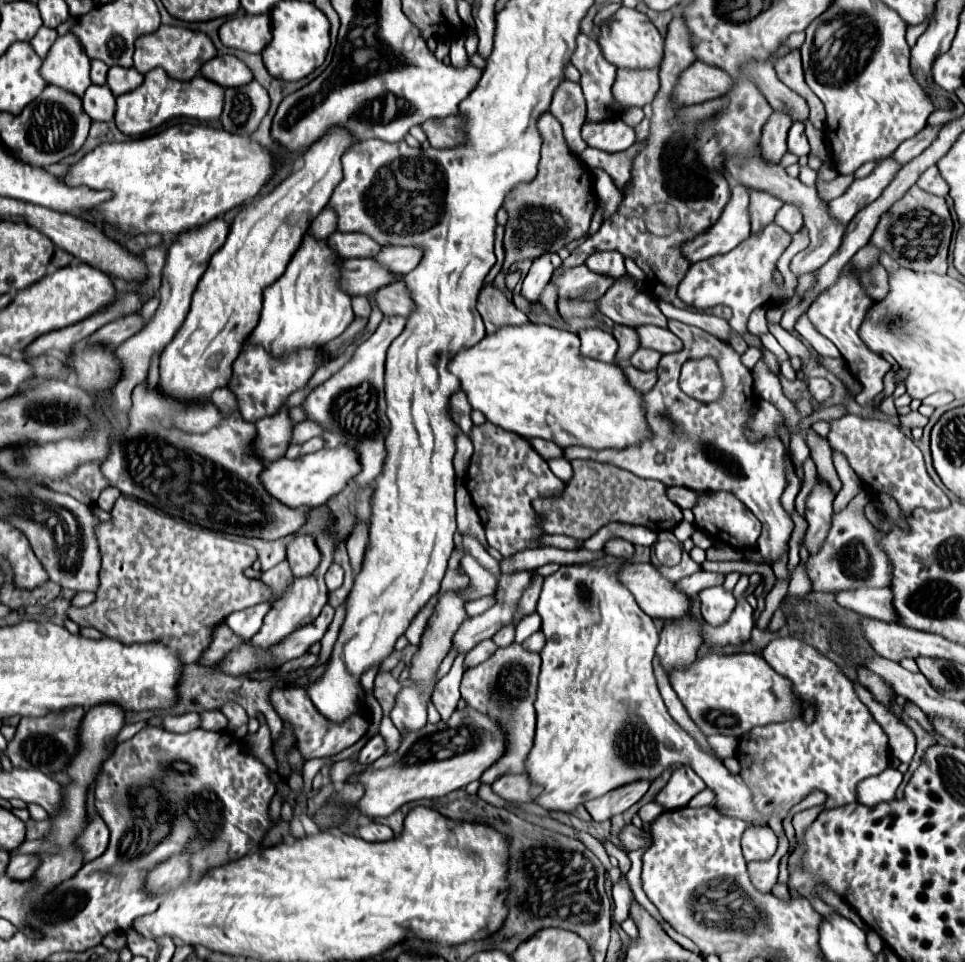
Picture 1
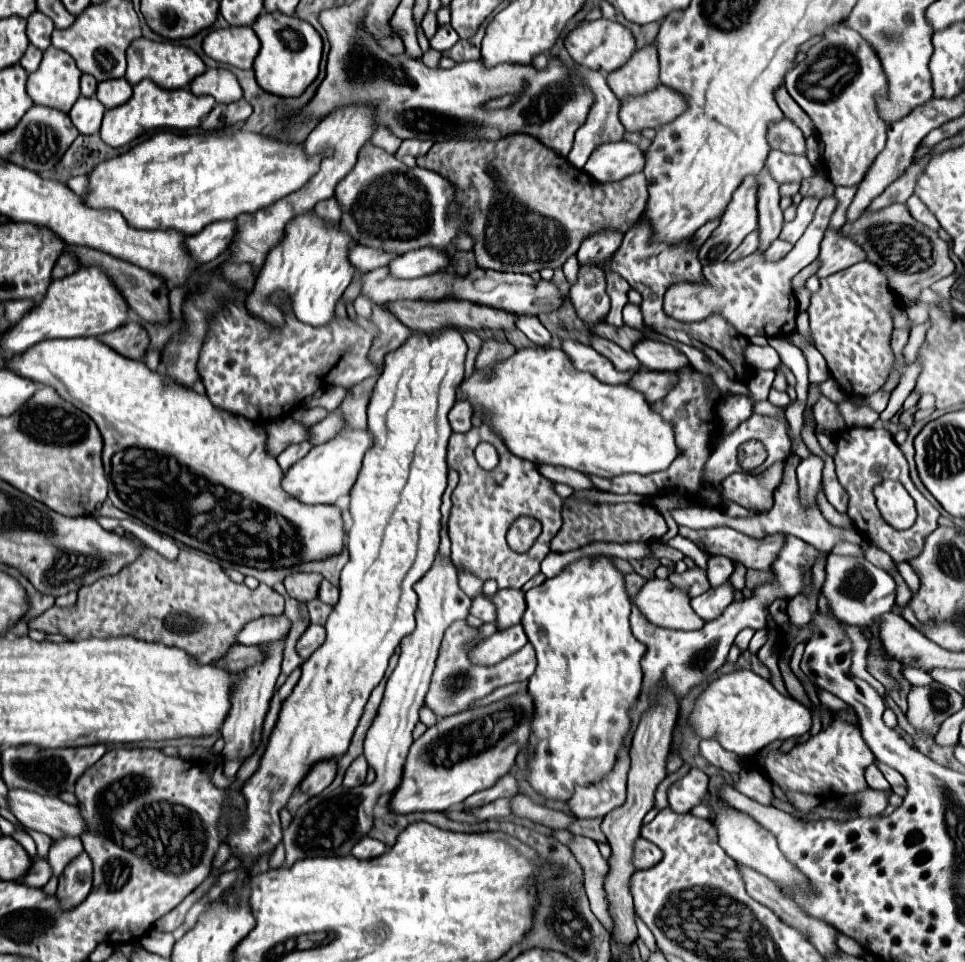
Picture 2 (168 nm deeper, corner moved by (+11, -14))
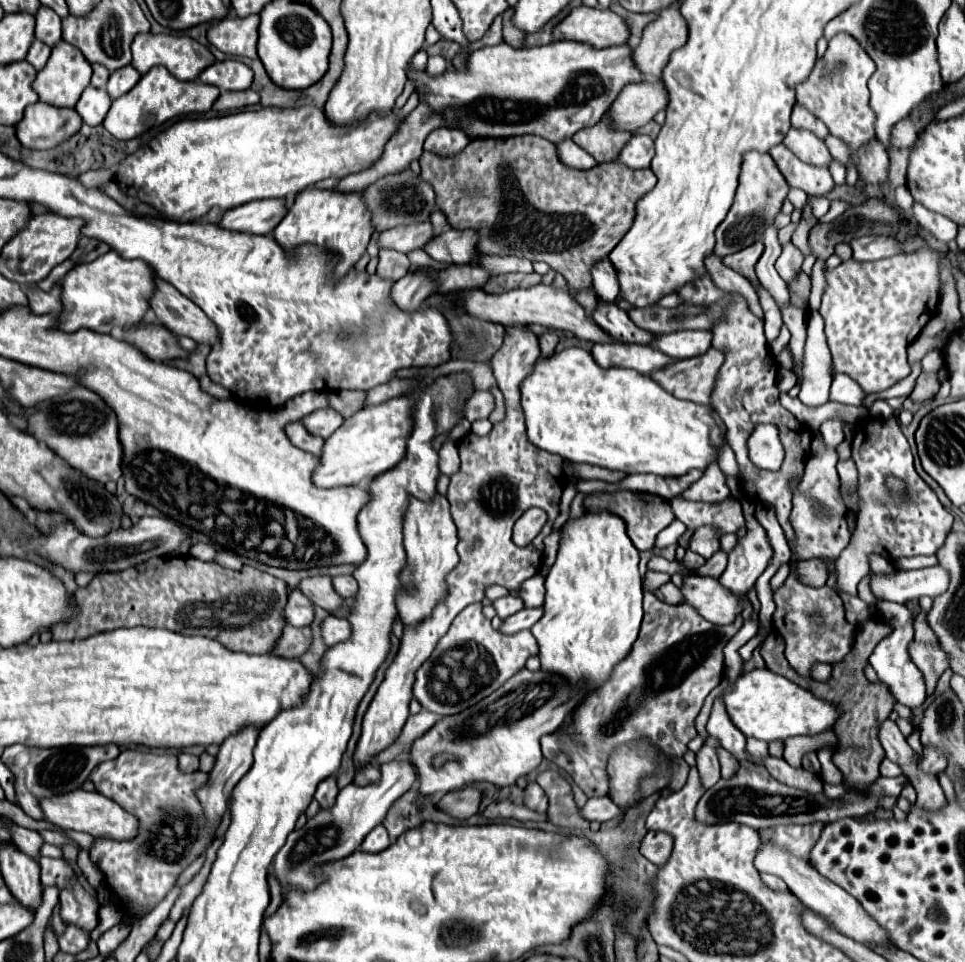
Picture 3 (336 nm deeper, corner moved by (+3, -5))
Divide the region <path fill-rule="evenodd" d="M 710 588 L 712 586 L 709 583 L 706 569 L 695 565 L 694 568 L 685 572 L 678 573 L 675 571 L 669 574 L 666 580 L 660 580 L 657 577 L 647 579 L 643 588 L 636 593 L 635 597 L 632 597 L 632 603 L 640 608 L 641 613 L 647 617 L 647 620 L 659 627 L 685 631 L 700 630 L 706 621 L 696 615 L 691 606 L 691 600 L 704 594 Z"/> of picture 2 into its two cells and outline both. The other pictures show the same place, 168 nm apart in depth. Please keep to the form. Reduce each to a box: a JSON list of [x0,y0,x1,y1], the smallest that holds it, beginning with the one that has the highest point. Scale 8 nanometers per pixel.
[[668,565,712,598],[632,577,706,630]]

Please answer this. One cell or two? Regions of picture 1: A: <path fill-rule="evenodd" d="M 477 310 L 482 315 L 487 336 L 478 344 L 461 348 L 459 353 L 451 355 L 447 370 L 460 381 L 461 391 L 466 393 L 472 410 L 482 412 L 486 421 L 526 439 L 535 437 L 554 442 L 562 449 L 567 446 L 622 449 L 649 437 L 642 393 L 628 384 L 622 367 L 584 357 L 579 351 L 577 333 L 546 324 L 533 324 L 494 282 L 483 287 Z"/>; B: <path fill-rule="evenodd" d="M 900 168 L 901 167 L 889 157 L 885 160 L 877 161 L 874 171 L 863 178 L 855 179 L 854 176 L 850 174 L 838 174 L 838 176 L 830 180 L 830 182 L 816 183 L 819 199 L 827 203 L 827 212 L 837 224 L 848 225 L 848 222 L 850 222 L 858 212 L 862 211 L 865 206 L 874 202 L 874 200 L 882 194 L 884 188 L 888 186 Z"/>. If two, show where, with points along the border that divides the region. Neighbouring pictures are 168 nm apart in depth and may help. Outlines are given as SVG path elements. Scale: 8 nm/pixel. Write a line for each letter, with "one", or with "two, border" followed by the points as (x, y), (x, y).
A: two, border (528, 320), (526, 323), (502, 325), (487, 334)
B: two, border (854, 178), (843, 193), (826, 202)

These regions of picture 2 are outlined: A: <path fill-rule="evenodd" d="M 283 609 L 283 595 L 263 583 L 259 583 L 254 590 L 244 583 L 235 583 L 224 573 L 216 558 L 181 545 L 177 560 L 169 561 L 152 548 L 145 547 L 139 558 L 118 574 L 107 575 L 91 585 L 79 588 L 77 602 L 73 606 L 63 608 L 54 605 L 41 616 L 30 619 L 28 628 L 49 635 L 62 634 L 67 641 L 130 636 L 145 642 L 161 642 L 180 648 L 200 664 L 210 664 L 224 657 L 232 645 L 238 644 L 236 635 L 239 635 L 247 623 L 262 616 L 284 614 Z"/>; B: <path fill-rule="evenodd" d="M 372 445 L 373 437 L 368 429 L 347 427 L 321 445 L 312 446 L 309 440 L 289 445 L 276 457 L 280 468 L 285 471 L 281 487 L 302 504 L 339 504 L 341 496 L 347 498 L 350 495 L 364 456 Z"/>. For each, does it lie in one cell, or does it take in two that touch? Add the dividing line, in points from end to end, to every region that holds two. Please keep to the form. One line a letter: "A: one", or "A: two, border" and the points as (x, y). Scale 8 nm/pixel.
A: one
B: two, border (312, 446), (299, 459), (285, 471)

